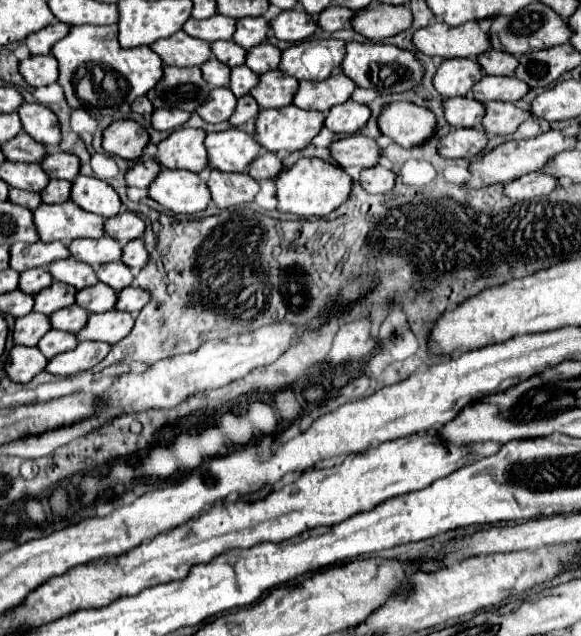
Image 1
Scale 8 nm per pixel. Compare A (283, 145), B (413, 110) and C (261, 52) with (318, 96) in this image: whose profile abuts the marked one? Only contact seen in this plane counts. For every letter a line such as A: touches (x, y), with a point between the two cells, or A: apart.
A: touches (307, 110)
B: apart
C: apart

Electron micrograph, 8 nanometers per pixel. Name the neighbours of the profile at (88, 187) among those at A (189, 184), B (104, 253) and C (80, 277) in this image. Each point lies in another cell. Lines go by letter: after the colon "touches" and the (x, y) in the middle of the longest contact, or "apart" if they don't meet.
A: apart
B: apart
C: apart

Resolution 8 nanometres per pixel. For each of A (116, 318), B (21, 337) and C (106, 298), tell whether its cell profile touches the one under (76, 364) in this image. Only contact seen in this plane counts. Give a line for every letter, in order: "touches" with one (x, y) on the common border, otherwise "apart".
A: touches (96, 340)
B: apart
C: apart

